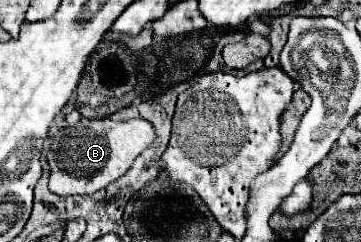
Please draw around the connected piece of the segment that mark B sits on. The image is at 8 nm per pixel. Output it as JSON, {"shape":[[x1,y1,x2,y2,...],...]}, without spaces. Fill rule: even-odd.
{"shape":[[82,119,78,125,68,125,62,129,60,139,52,139,48,153,52,169,50,191,56,195,92,195,122,177,154,139,156,131,148,119,130,119,124,123,112,119]]}

